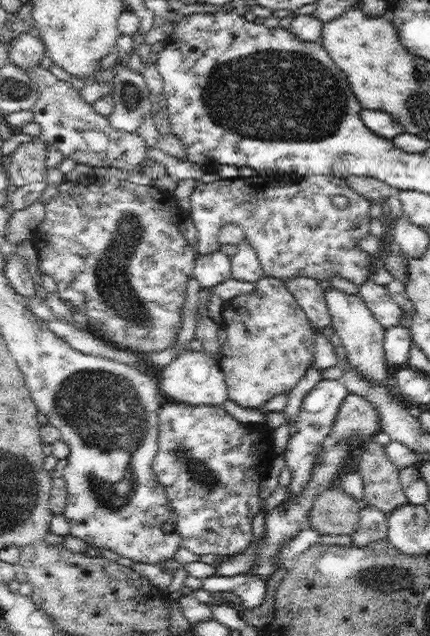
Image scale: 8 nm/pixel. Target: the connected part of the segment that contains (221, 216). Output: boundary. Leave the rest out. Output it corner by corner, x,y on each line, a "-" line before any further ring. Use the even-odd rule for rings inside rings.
256,173
251,177
218,178
210,184
197,181
192,194
190,216
199,231
198,251
200,255
220,250
222,228
229,223
239,223
245,227
247,239
258,250
267,276
276,277
285,282
296,279
296,277
310,277
320,283
322,280
330,281
332,277
339,277
352,282
357,287
362,287
372,273
368,253
364,253
358,247
358,241
364,239
370,231
368,211
370,211
370,201
350,187
346,178
324,174
300,176
295,173
294,175
274,176
270,173
-
338,195
348,197
347,208
336,207
334,199

